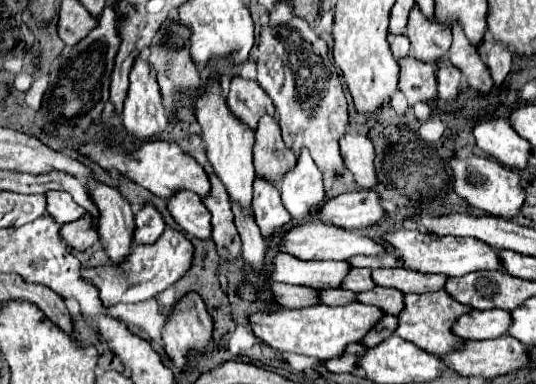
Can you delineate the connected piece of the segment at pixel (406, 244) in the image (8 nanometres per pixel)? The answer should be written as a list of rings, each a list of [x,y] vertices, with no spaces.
[[[398,230],[384,236],[390,246],[396,248],[398,256],[404,260],[404,266],[418,272],[438,272],[446,276],[462,276],[468,272],[484,272],[484,270],[504,270],[502,260],[498,258],[498,250],[478,242],[476,238],[460,238],[460,236],[438,236],[428,230]]]

